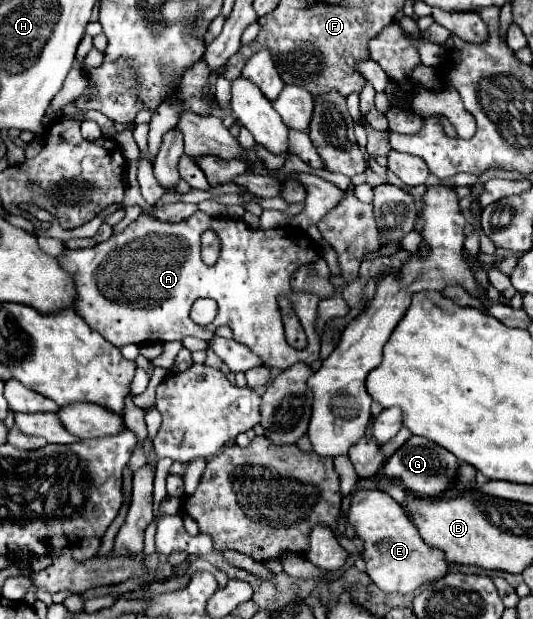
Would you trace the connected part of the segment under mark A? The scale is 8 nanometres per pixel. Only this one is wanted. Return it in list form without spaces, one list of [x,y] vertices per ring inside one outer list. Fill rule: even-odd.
[[[197,210],[193,216],[189,216],[179,224],[159,222],[149,214],[141,214],[121,234],[115,234],[109,240],[95,244],[93,248],[65,250],[57,260],[61,268],[73,274],[75,278],[77,314],[117,348],[125,344],[143,344],[143,342],[173,342],[173,340],[181,342],[185,336],[197,336],[201,340],[209,340],[215,336],[215,330],[219,326],[229,326],[235,334],[235,340],[249,346],[257,356],[261,356],[265,366],[287,370],[295,362],[313,364],[319,358],[319,340],[315,334],[317,296],[307,292],[293,292],[289,286],[291,274],[305,264],[317,262],[317,258],[319,258],[317,246],[301,230],[295,228],[253,230],[243,220],[217,218]],[[205,230],[213,230],[219,236],[219,244],[221,244],[221,254],[213,266],[207,266],[201,260],[201,234]],[[279,294],[287,294],[291,298],[293,308],[299,320],[303,322],[307,342],[309,342],[305,350],[295,350],[285,342],[283,322],[277,306]],[[197,298],[215,298],[215,302],[219,302],[219,312],[209,326],[199,326],[189,318],[189,310]]]

